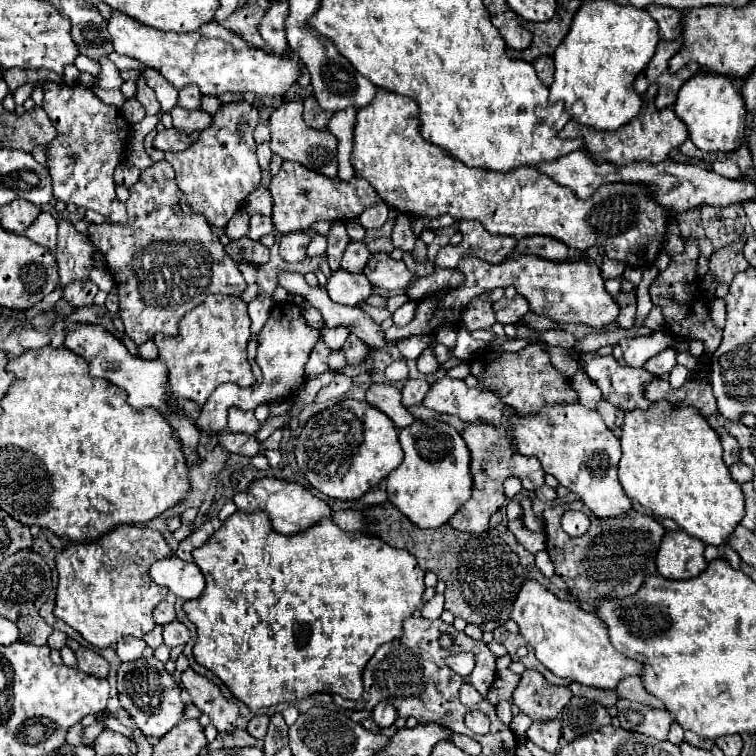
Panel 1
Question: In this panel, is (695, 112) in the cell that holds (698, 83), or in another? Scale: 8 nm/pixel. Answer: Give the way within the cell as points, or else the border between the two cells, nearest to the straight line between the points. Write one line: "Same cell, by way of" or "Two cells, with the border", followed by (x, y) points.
Same cell, by way of (699, 98)

